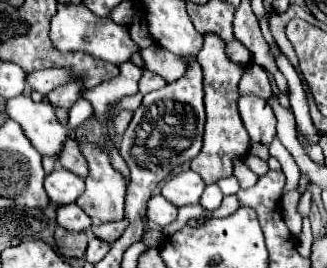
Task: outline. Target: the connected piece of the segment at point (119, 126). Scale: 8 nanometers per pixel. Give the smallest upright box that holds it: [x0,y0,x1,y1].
[112,110,132,136]

